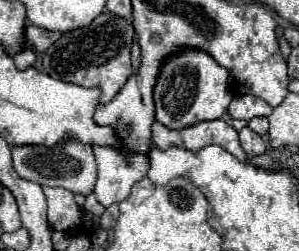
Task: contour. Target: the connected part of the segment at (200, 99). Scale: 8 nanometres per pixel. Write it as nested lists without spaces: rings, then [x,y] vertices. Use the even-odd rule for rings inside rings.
[[[190,49],[174,55],[162,65],[158,83],[154,87],[154,101],[156,121],[168,129],[180,131],[182,127],[192,127],[200,121],[220,119],[232,103],[232,93],[228,89],[228,71],[204,51]]]

